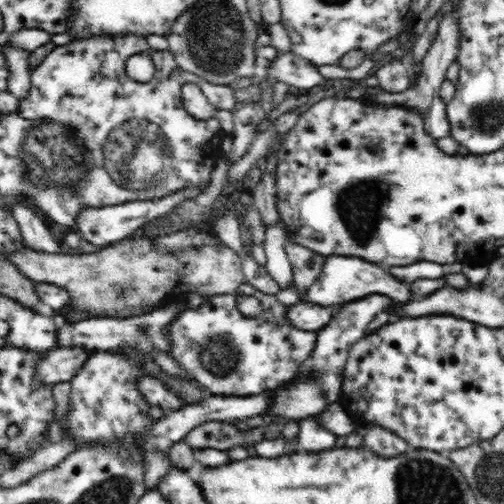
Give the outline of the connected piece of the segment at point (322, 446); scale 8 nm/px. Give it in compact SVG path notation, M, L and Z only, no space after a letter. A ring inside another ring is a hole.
M308 416L298 423L299 433L296 436L298 451L316 452L335 447L336 436L331 430L322 426L315 416Z

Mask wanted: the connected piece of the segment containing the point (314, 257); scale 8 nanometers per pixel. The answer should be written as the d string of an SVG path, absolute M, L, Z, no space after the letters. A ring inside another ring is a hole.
M292 243L286 245L285 250L293 268L293 286L299 294L306 294L306 290L318 280L327 256L302 246L295 248Z

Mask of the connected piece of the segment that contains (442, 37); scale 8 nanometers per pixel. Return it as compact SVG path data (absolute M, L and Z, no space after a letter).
M455 10L446 11L445 15L440 19L437 36L428 48L421 63L421 71L419 78L415 82L413 88L402 92L389 93L380 91L373 94L371 100L376 101L384 106L404 106L411 107L411 110L417 110L423 118L423 126L425 133L435 139L451 137L451 126L446 116L446 103L440 97L440 85L444 82L446 70L448 66L454 62L458 54L459 28L457 28Z

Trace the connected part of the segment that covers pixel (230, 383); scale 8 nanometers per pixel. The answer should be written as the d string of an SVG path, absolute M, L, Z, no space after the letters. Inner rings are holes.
M244 282L234 294L212 294L197 309L187 308L168 324L165 331L171 345L168 356L194 377L206 390L216 396L258 396L272 391L298 374L299 368L312 356L316 348L316 331L296 329L287 321L290 306L284 306L274 294L264 294L250 283ZM238 296L258 298L263 311L256 317L244 317L238 311Z

